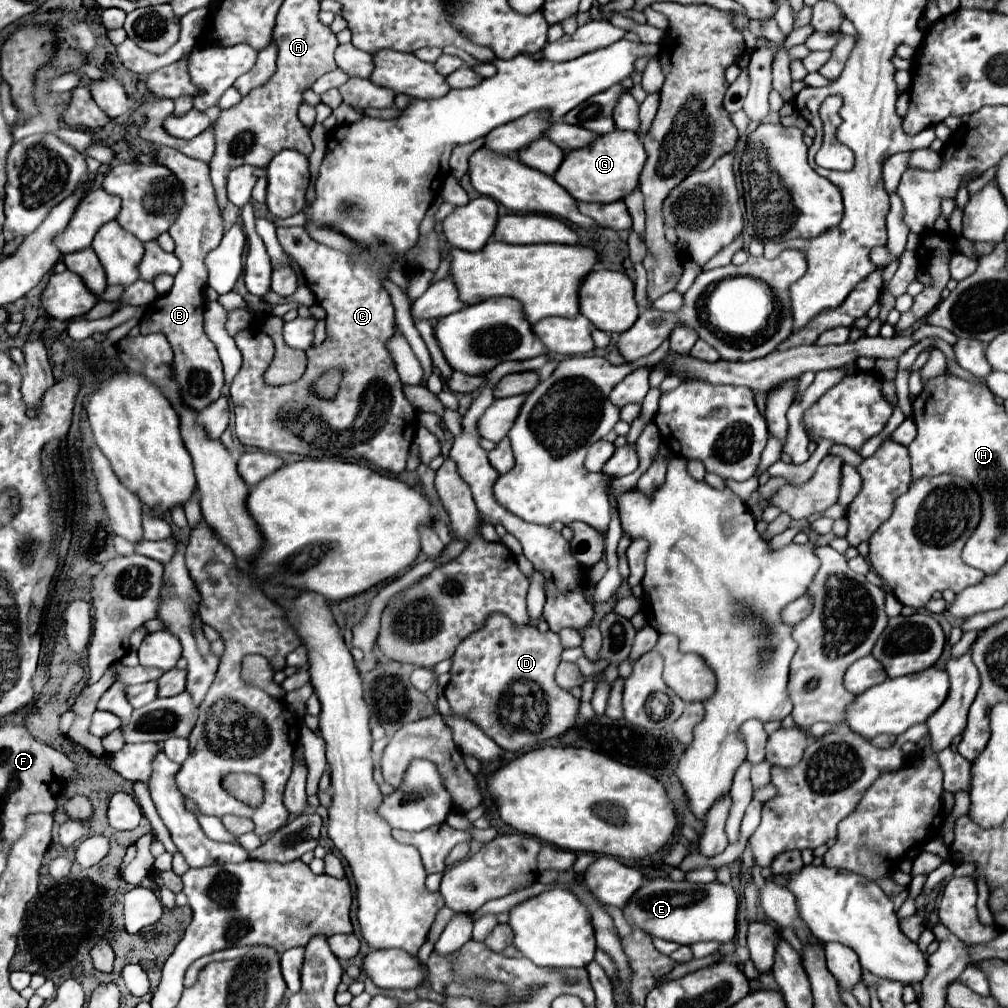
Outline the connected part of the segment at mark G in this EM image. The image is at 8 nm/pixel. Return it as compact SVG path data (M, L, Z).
M614 131L596 139L590 147L566 153L564 163L554 175L556 183L562 185L578 201L612 203L622 201L624 195L638 189L638 175L646 163L646 151L640 137L632 131Z

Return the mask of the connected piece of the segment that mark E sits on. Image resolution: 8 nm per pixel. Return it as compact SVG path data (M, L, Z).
M670 879L646 881L624 907L628 921L636 923L654 937L674 941L678 945L694 945L698 941L732 941L736 935L736 911L738 895L730 885L718 881L706 885L688 881L676 883Z

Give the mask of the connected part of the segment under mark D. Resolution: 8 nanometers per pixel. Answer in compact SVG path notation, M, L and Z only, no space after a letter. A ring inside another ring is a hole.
M490 615L486 627L468 635L452 655L450 683L444 689L444 695L456 715L468 717L482 731L498 743L502 749L520 753L526 749L540 747L546 739L562 735L574 725L574 717L578 713L578 699L568 691L560 689L554 681L554 671L560 663L560 637L554 631L540 633L534 625L514 627L514 623L506 615Z

